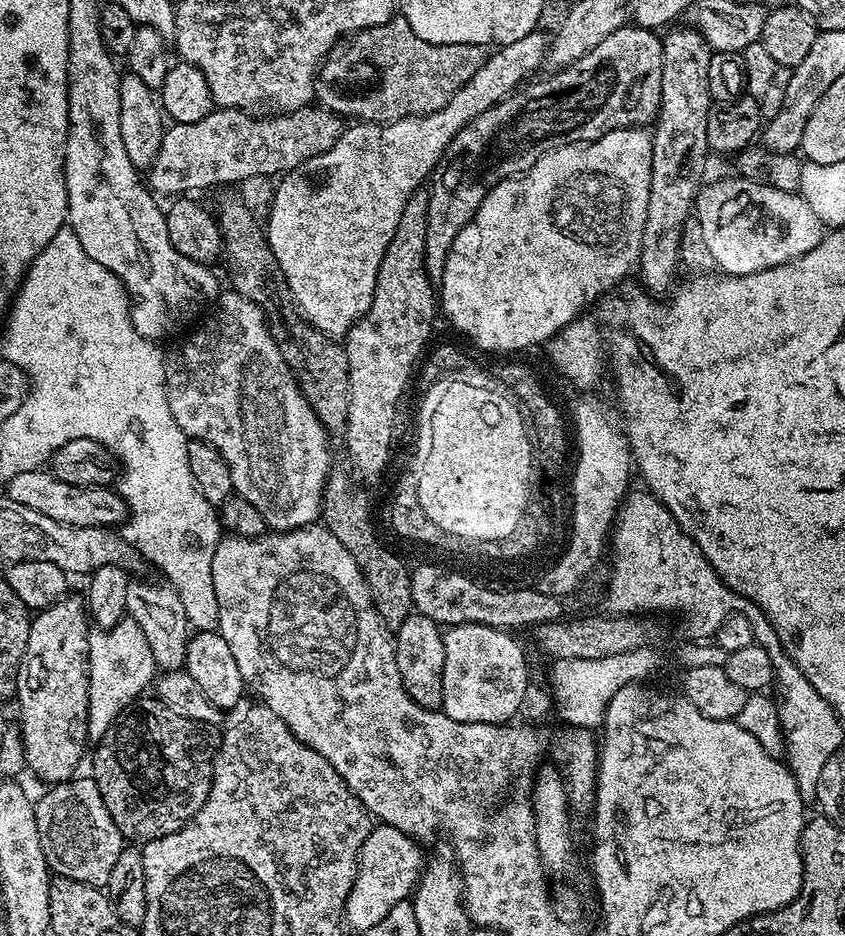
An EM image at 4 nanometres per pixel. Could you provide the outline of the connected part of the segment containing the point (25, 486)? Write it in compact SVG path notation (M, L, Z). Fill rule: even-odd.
M48 470L18 474L7 481L6 495L21 506L30 506L30 510L38 510L38 514L46 514L46 518L54 518L54 522L69 524L71 528L112 528L123 525L128 515L124 499L111 487L75 488Z

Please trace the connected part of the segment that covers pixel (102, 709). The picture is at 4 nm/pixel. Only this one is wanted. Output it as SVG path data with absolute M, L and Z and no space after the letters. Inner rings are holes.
M123 618L113 628L96 630L88 637L88 739L99 742L110 730L110 726L129 706L149 691L150 685L157 679L158 669L154 656L150 654L150 644L142 634L140 627L130 618Z

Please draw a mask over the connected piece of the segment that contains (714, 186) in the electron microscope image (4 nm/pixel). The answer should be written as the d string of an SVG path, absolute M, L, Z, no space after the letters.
M712 180L696 195L694 217L701 223L715 267L729 276L745 276L802 258L822 242L826 229L800 192L778 190L756 180Z

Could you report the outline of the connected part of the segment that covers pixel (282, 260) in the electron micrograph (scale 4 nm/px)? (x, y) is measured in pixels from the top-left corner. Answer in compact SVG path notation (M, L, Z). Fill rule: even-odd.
M537 30L535 32L531 32L530 34L526 34L526 38L518 38L518 42L510 42L509 44L499 45L499 47L497 47L495 51L493 51L496 53L494 53L493 56L489 55L487 59L485 59L484 65L482 65L480 69L477 70L477 72L474 74L474 78L470 78L470 80L463 84L462 87L457 90L457 92L451 93L446 104L442 106L437 112L431 112L430 114L426 114L425 116L407 116L406 118L395 120L394 122L390 122L389 124L369 124L367 122L353 123L351 126L345 127L343 129L341 136L336 142L334 142L333 146L331 146L330 149L326 150L324 153L318 154L316 157L309 158L308 161L306 161L302 165L298 165L296 169L294 169L292 172L287 173L287 175L285 175L283 179L279 181L281 182L281 184L277 186L276 193L274 193L272 196L272 209L270 209L268 212L268 224L266 222L266 235L268 238L268 245L270 246L270 250L274 254L274 258L278 262L278 266L282 270L282 274L284 275L284 282L288 286L288 296L290 297L291 303L294 305L295 311L297 313L301 312L301 314L299 313L299 315L303 317L303 319L307 321L307 323L311 324L312 327L318 329L319 332L323 334L323 336L329 338L346 337L351 327L354 326L354 324L358 322L359 319L362 319L363 316L367 314L367 311L370 310L371 300L374 298L374 292L376 288L376 275L378 274L378 270L382 266L382 258L386 254L386 246L390 246L390 238L394 238L394 230L398 230L398 218L402 218L402 210L406 206L406 202L409 200L410 197L412 197L412 195L415 194L415 192L417 192L421 185L423 185L420 183L422 183L424 179L426 179L425 181L427 181L429 177L431 177L433 173L435 173L436 165L440 163L440 159L442 158L442 154L446 150L446 146L450 146L450 142L455 138L456 135L458 135L458 133L460 133L460 131L464 129L464 127L466 127L474 118L478 118L478 114L482 114L486 110L490 110L492 107L494 107L494 105L500 103L500 101L502 100L505 100L507 96L510 96L513 92L517 91L517 89L519 89L521 85L523 85L525 81L529 79L529 77L531 77L533 74L536 74L531 74L531 72L538 71L540 68L540 64L542 68L542 65L545 63L546 57L548 55L548 45L550 43L549 37L544 37L542 32L543 31Z

